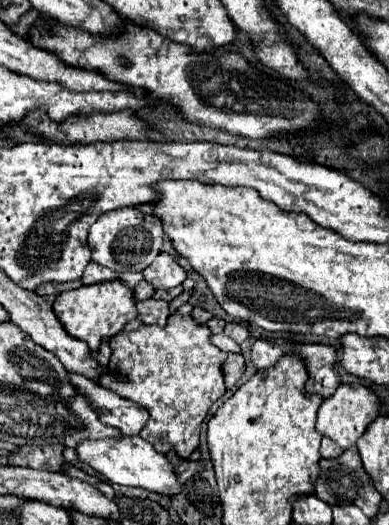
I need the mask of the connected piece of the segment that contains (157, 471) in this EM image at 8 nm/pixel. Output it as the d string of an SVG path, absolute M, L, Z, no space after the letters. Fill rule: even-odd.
M125 436L119 438L101 438L101 440L81 440L75 448L77 460L81 464L91 466L97 474L101 474L111 484L123 484L123 486L139 486L151 492L173 496L181 492L181 486L175 480L175 472L171 464L167 462L165 454L159 454L147 440L141 436Z

